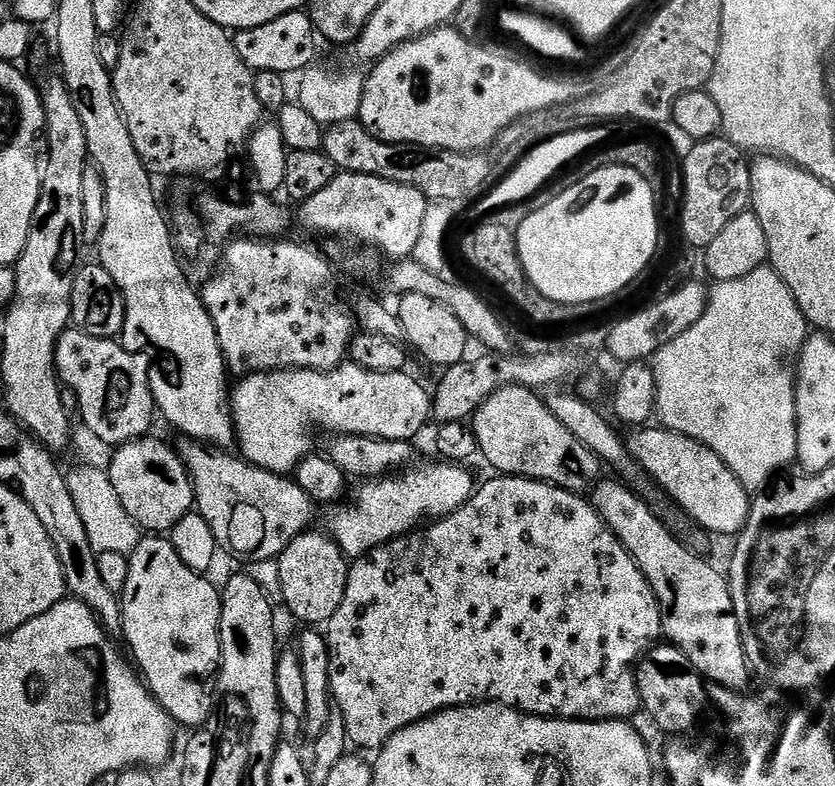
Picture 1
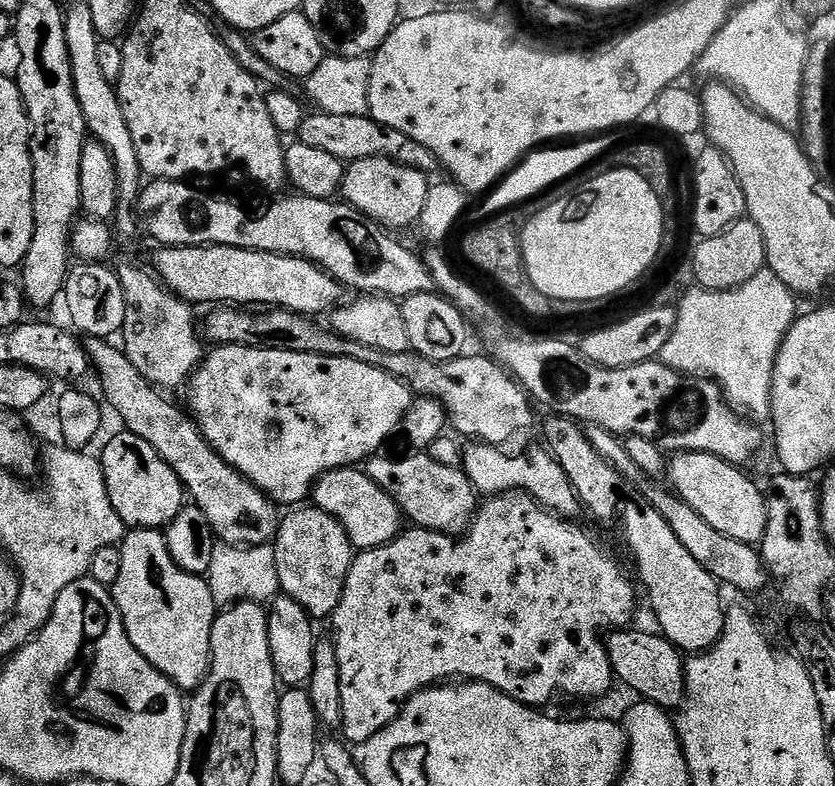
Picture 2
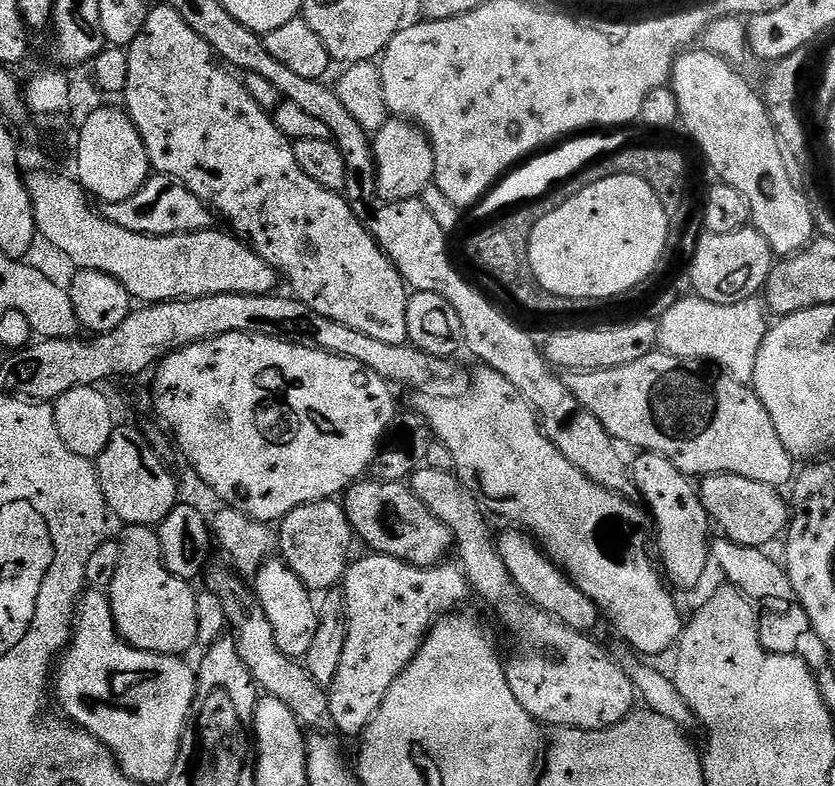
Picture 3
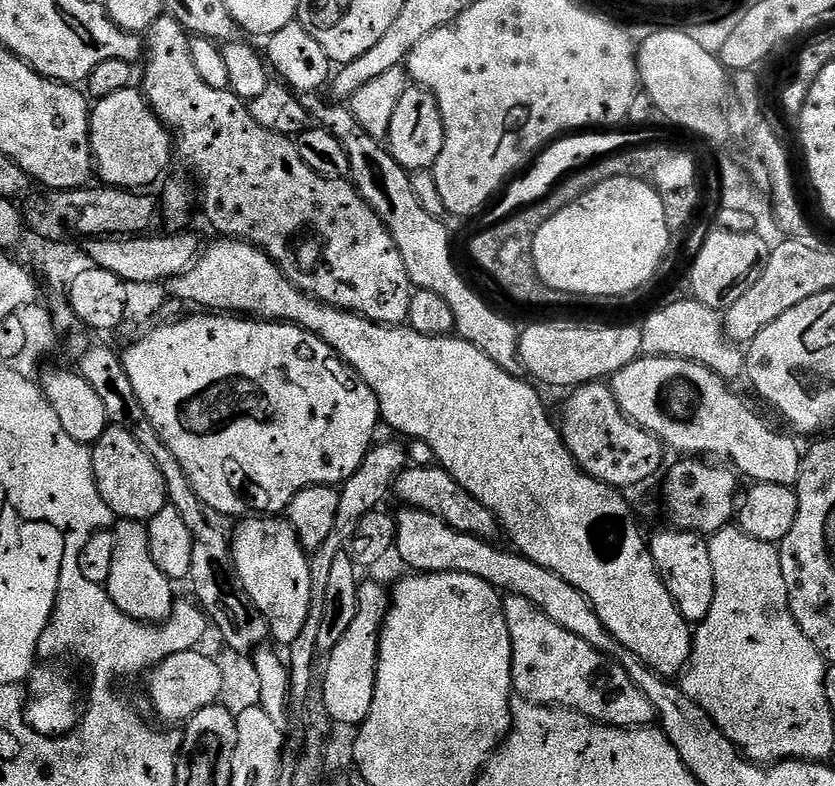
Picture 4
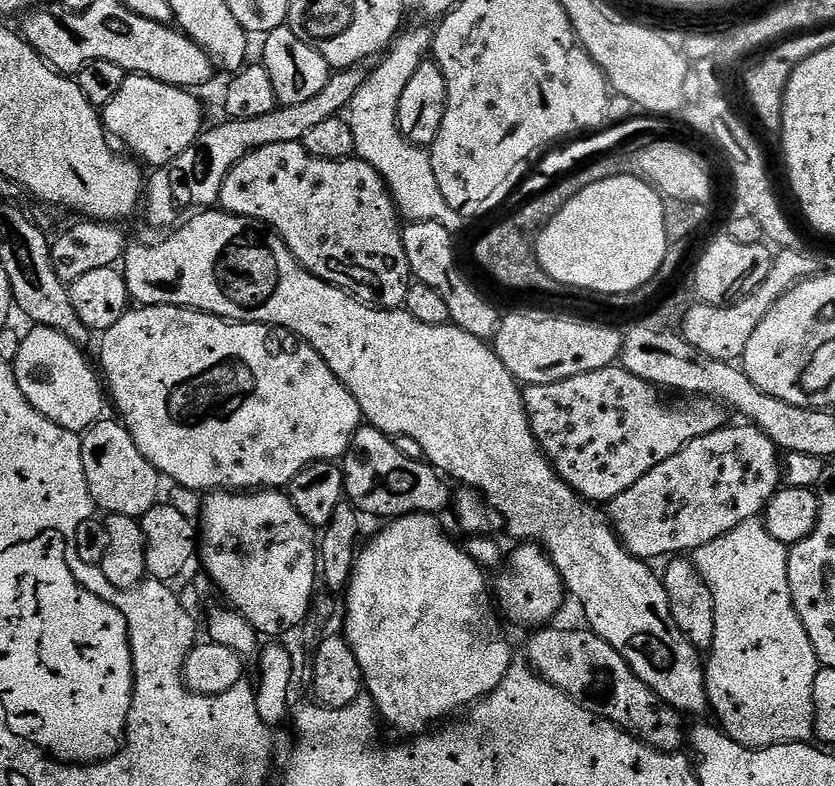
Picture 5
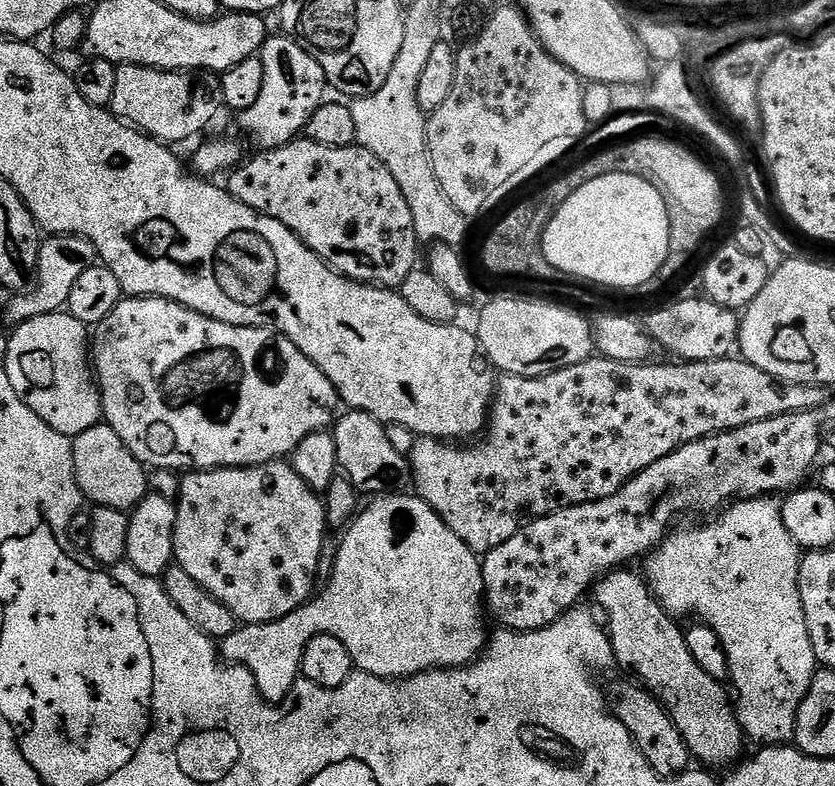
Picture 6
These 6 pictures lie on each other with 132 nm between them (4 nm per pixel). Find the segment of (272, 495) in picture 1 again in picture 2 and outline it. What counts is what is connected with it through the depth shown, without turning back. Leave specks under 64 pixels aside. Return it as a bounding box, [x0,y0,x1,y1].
[83,336,281,548]

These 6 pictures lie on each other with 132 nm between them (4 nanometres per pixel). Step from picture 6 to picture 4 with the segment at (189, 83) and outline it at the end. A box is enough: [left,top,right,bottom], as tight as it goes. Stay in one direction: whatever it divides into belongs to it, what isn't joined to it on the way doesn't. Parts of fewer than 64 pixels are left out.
[88,86,174,190]

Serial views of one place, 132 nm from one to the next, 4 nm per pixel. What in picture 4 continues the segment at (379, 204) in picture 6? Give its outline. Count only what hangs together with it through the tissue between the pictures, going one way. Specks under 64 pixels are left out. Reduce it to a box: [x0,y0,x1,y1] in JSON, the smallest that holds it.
[142,15,414,326]

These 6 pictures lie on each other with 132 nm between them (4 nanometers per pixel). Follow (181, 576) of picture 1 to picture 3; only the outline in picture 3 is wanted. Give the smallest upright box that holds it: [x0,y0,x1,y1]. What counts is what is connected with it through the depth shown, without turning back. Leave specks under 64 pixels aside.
[110,524,198,657]

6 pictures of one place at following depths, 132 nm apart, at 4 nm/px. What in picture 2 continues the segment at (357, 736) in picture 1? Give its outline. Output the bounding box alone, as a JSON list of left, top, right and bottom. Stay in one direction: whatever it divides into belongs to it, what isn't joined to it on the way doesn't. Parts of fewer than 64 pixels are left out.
[330,490,638,746]

